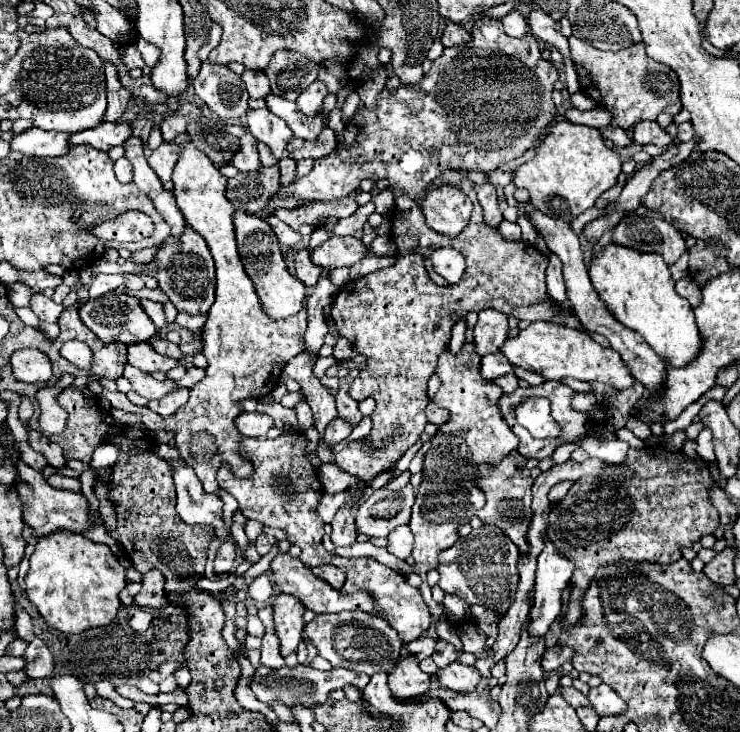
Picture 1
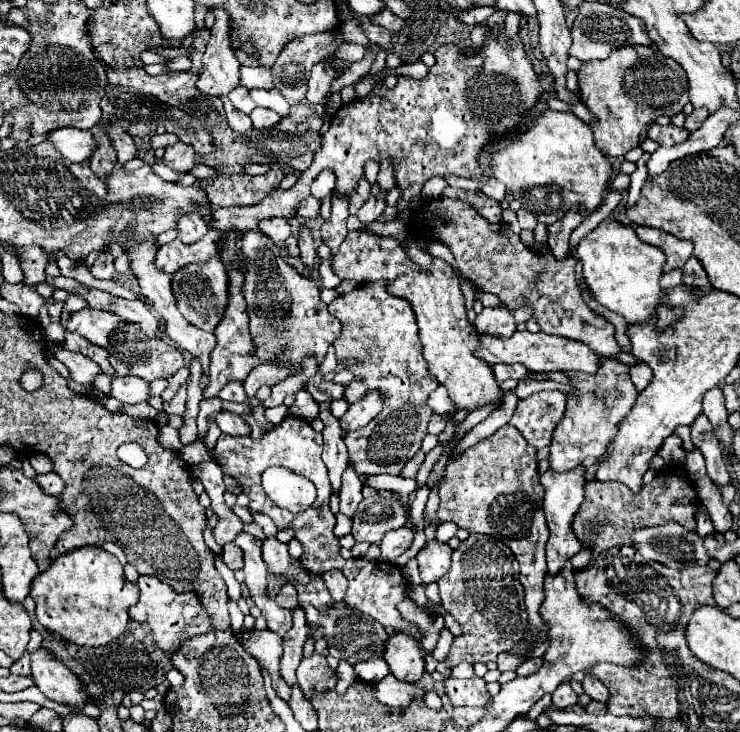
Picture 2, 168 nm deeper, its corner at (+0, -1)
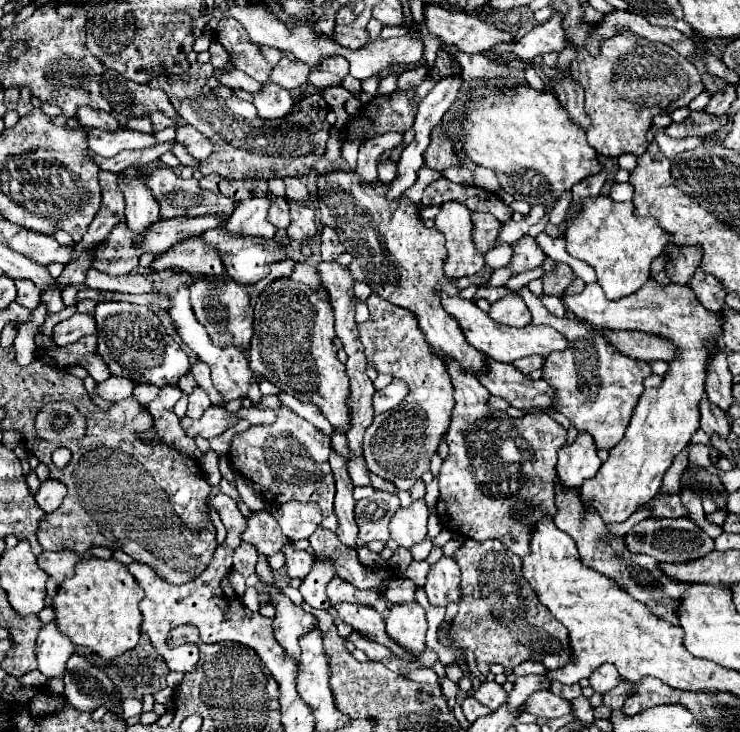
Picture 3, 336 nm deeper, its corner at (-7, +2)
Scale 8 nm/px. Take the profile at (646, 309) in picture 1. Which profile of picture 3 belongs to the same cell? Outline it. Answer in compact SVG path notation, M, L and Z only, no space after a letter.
M592 197L582 203L566 233L566 249L596 271L596 281L608 299L636 293L650 279L652 261L664 251L668 233L652 217L636 217L632 201L616 203L610 197Z

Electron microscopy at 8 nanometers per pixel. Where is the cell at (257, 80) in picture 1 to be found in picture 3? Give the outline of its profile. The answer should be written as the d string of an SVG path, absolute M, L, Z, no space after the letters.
M282 57L280 63L272 69L270 81L284 87L284 89L298 89L306 83L310 73L310 67L302 61L290 61L288 57Z

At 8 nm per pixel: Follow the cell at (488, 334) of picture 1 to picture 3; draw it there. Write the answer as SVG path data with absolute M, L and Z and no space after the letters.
M516 293L494 301L490 305L488 315L500 325L508 325L508 327L524 327L530 323L530 311L522 301L522 297Z

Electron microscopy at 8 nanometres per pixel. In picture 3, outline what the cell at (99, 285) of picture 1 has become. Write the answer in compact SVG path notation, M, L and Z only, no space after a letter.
M268 195L246 199L236 205L234 215L224 225L226 231L234 235L256 235L262 239L272 239L276 229L266 221L266 211L270 207Z

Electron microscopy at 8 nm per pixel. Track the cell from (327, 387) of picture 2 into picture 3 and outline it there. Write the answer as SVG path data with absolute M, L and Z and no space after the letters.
M290 277L274 279L260 293L258 305L254 305L254 337L250 341L250 367L254 375L262 375L284 393L290 393L300 401L310 401L318 405L320 413L332 423L332 427L336 427L338 431L346 431L350 425L350 413L346 407L348 377L344 373L344 365L336 357L336 347L332 343L334 337L334 315L324 287L310 289L308 285L296 283Z

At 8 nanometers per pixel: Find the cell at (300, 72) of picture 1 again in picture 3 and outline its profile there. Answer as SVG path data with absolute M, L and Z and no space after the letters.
M364 9L358 19L350 25L336 25L334 33L332 33L332 41L348 47L348 49L360 49L368 43L368 35L366 35L366 23L372 17L372 13L368 13L368 9Z

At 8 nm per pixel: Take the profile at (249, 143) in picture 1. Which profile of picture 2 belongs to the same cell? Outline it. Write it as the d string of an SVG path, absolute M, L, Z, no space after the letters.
M223 98L223 102L225 102L225 112L227 112L229 126L231 126L233 130L251 130L251 128L253 128L251 118L249 118L247 114L243 114L243 112L235 110L235 108L233 108L233 104L231 104L227 98Z

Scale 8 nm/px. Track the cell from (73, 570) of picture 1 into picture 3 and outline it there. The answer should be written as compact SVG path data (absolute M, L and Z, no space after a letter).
M98 557L82 559L74 567L74 575L58 587L52 599L56 613L54 623L74 645L88 647L100 657L112 659L136 647L142 623L138 603L142 599L144 591L124 563L116 559L104 561Z

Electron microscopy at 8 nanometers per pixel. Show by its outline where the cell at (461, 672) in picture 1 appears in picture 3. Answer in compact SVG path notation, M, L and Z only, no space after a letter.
M482 681L480 687L474 691L472 695L476 701L488 705L492 711L496 711L504 701L506 701L506 691L502 689L502 685L498 685L496 681Z

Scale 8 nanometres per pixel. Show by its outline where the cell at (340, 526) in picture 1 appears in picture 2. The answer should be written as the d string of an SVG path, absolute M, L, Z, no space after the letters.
M349 466L345 472L343 472L343 486L341 486L341 492L339 492L339 508L343 514L347 516L353 516L353 512L357 510L357 504L361 502L361 488L363 488L363 482L359 478L359 474Z

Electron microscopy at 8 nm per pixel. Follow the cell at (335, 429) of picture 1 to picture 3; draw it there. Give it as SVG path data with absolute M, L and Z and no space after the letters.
M394 379L388 387L374 393L374 415L380 415L392 407L396 407L408 393L408 385L400 379Z

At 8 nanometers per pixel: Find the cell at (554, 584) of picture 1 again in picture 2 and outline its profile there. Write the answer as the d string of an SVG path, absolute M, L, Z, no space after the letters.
M577 466L577 468L567 470L567 472L547 470L541 476L541 484L545 486L543 510L545 510L549 530L551 530L551 536L547 540L547 568L549 568L549 574L557 574L557 570L581 550L581 542L573 534L571 524L573 524L573 516L577 514L579 506L585 500L585 482L587 482L585 480L585 466Z

